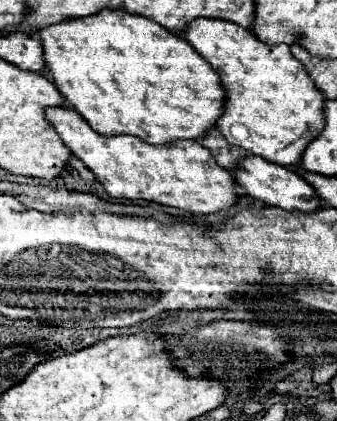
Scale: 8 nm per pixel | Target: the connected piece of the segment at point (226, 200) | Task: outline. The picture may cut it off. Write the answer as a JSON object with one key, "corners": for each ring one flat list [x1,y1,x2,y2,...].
{"corners":[[47,107,45,117,73,155,95,173,101,185,105,185,111,197,155,201,187,213,215,213,231,207,239,199,231,171,219,167,209,149,199,141,177,139,165,145,149,145,133,135,99,135,69,107]]}

